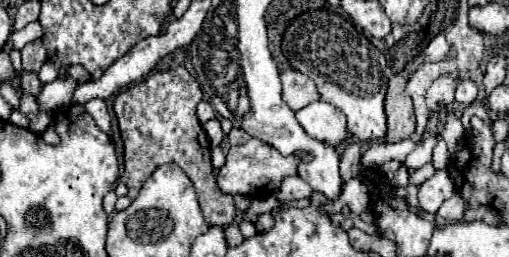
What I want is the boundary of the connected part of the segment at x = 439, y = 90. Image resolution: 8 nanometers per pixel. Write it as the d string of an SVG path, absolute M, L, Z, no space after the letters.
M438 77L432 83L432 87L426 95L426 103L428 103L432 115L436 115L436 105L438 103L448 103L448 105L454 103L454 85L456 85L454 77Z

